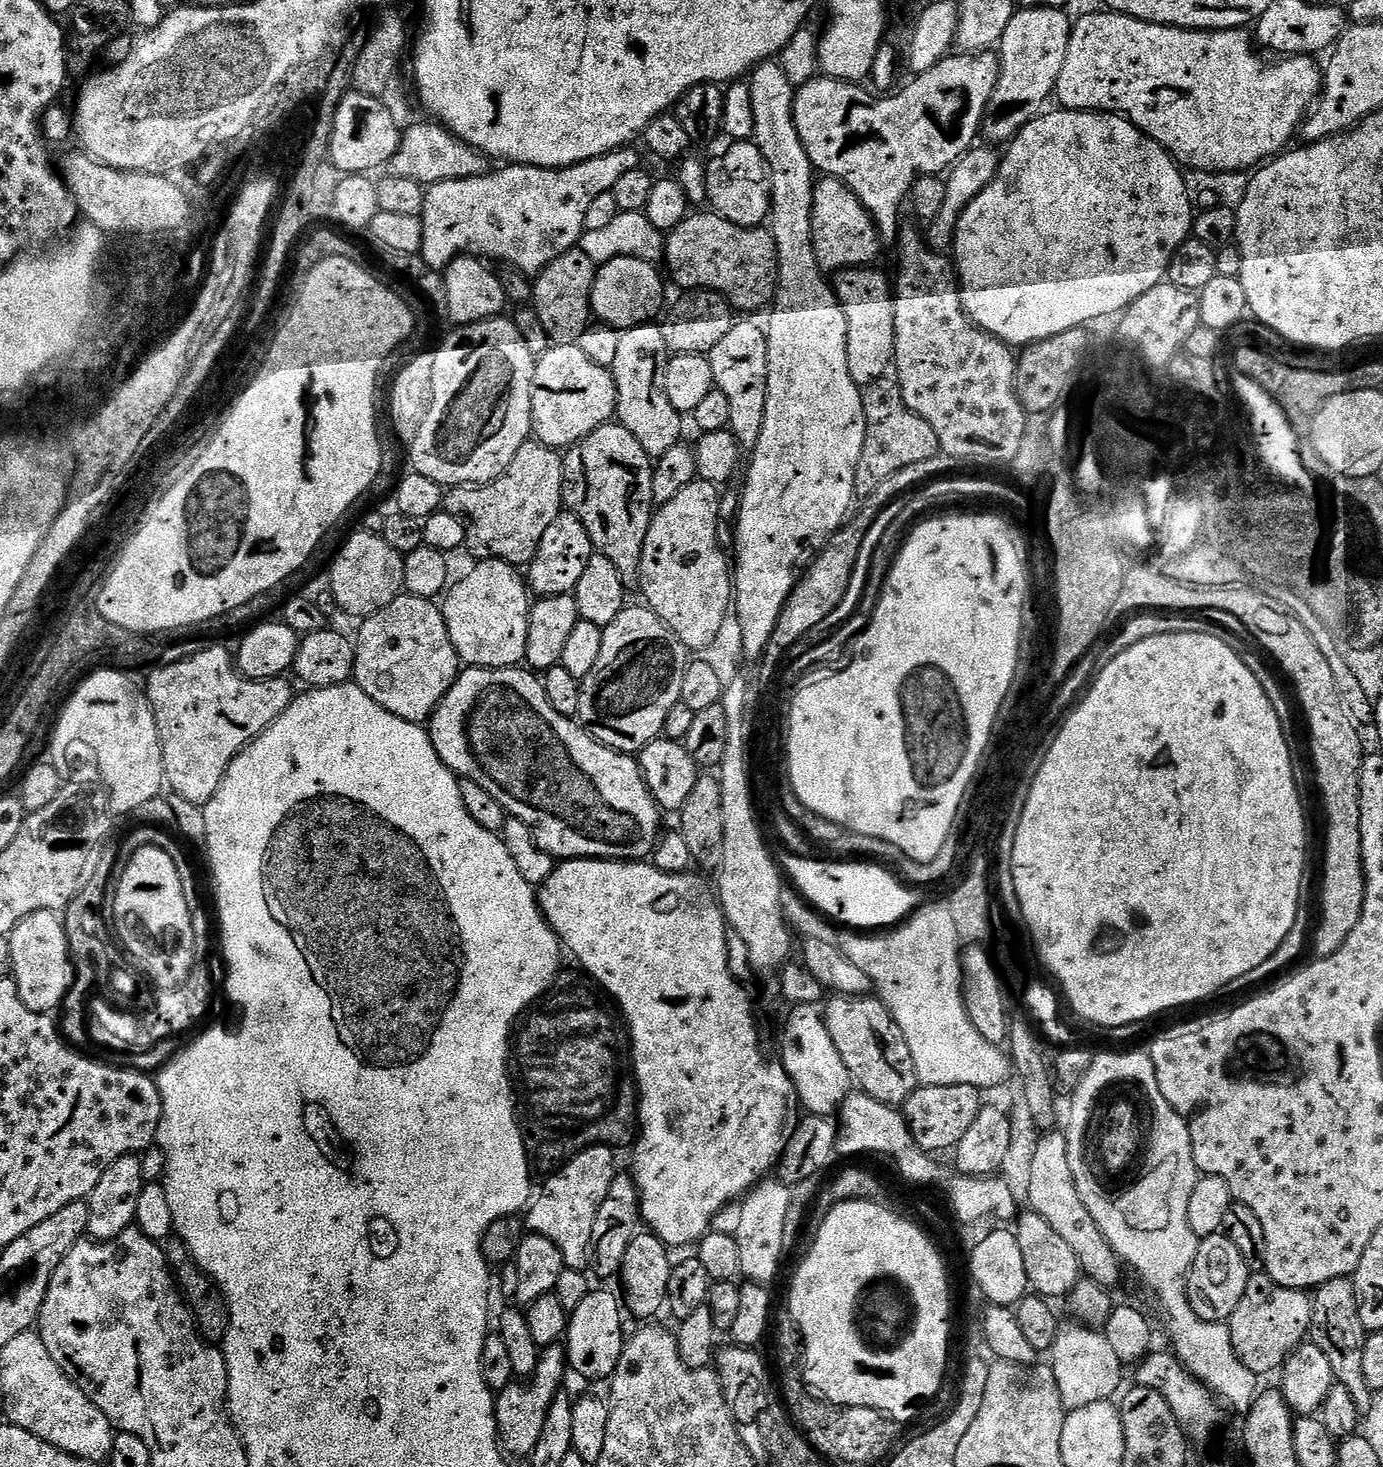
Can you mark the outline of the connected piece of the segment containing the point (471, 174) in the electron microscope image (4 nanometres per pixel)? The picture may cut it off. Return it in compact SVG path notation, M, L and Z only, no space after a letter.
M439 122L432 124L416 124L413 128L405 127L400 137L400 145L394 154L394 158L386 165L387 175L397 176L398 178L414 179L420 185L427 186L437 184L443 180L461 180L462 178L474 178L482 176L489 171L490 164L484 153L477 148L469 146L465 140L460 140L451 130L444 127Z

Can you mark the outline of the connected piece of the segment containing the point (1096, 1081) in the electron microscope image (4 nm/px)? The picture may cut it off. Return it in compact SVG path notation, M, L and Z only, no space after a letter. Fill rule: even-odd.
M1147 1051L1144 1052L1096 1052L1092 1058L1092 1065L1086 1071L1081 1080L1075 1095L1070 1100L1070 1118L1066 1135L1068 1138L1068 1153L1070 1154L1070 1171L1074 1173L1074 1186L1078 1186L1078 1194L1082 1202L1086 1202L1086 1210L1090 1210L1090 1218L1098 1222L1102 1234L1112 1247L1113 1252L1120 1257L1125 1265L1128 1264L1136 1271L1136 1276L1156 1295L1156 1300L1160 1303L1160 1316L1164 1319L1164 1328L1168 1331L1168 1336L1172 1339L1170 1345L1171 1351L1178 1357L1181 1365L1187 1368L1193 1376L1202 1384L1207 1384L1209 1390L1213 1392L1225 1405L1229 1404L1234 1411L1239 1414L1246 1414L1252 1409L1252 1404L1258 1395L1258 1377L1234 1354L1234 1346L1230 1338L1230 1330L1227 1323L1222 1324L1205 1324L1194 1314L1194 1310L1188 1301L1188 1276L1189 1270L1192 1269L1194 1258L1198 1254L1202 1243L1201 1237L1190 1230L1190 1222L1186 1218L1186 1209L1190 1206L1190 1194L1194 1192L1194 1186L1198 1179L1196 1163L1192 1157L1192 1143L1188 1133L1188 1121L1178 1115L1162 1098L1162 1090L1158 1090L1158 1078L1154 1074L1154 1062ZM1119 1080L1129 1080L1132 1084L1137 1084L1142 1091L1148 1095L1148 1100L1152 1103L1152 1112L1160 1119L1160 1144L1164 1147L1164 1156L1168 1160L1173 1160L1172 1168L1164 1172L1164 1176L1147 1176L1141 1175L1138 1182L1124 1197L1121 1198L1120 1204L1115 1204L1109 1193L1105 1191L1096 1175L1088 1171L1088 1159L1084 1156L1084 1138L1088 1135L1088 1123L1092 1113L1103 1096L1104 1087L1107 1084L1116 1084Z

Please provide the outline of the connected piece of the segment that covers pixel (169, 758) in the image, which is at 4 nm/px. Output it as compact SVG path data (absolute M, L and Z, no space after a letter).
M204 646L201 652L176 660L173 664L161 663L147 673L148 704L158 726L162 758L164 759L164 778L167 787L187 802L201 806L209 804L230 766L230 762L247 744L265 732L277 718L286 711L294 699L294 691L287 679L250 680L238 671L234 656L224 648Z

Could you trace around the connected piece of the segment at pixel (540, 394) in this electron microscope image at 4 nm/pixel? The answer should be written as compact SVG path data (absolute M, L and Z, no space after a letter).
M553 343L546 351L536 357L534 382L532 383L532 430L535 439L557 450L567 450L586 438L598 426L609 423L616 415L616 383L611 371L598 362L590 362L587 354L582 354L579 343Z

